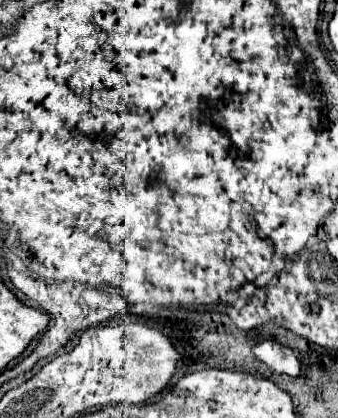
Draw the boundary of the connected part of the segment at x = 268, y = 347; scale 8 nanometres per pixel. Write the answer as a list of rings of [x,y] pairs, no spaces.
[[[261,341],[253,347],[253,353],[257,359],[267,363],[275,373],[287,373],[291,377],[297,377],[301,372],[301,364],[297,354],[287,345],[279,345],[275,341]]]

